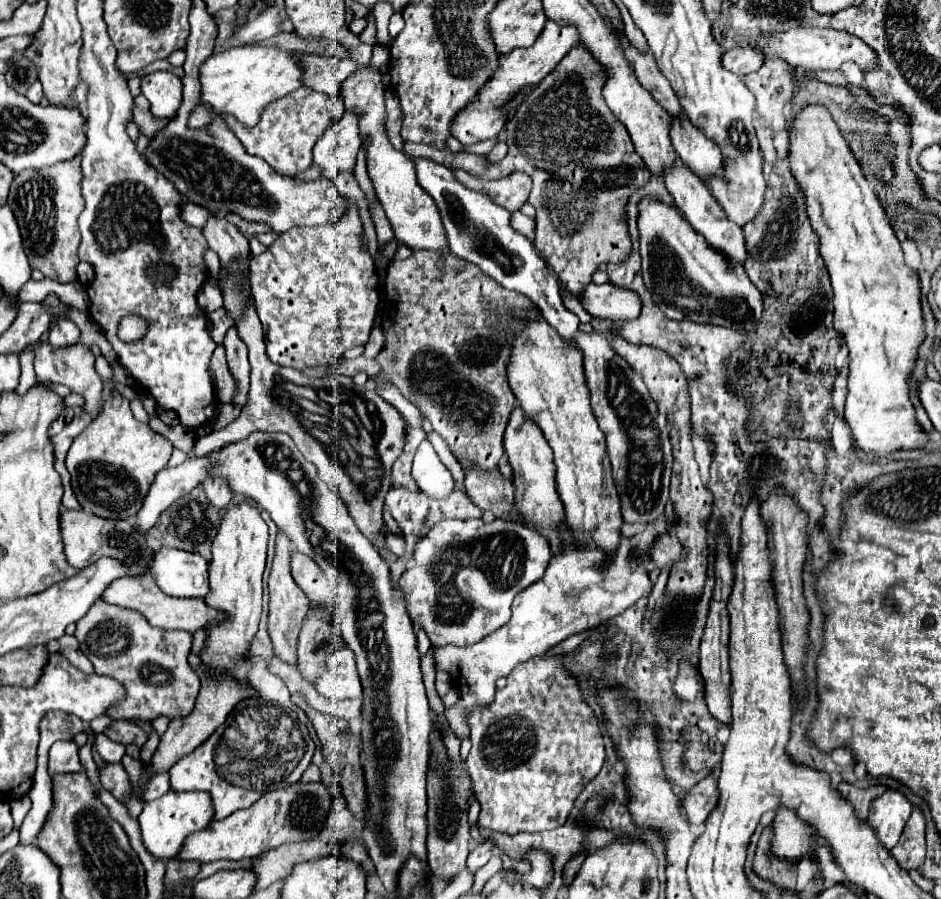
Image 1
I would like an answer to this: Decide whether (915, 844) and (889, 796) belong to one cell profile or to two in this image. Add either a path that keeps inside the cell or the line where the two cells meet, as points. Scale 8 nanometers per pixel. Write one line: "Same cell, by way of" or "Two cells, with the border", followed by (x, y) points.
Two cells, with the border (889, 851), (892, 848), (894, 848), (896, 844), (898, 844), (904, 826), (906, 825), (906, 822), (910, 819), (913, 807)

